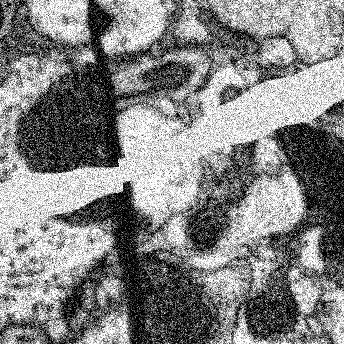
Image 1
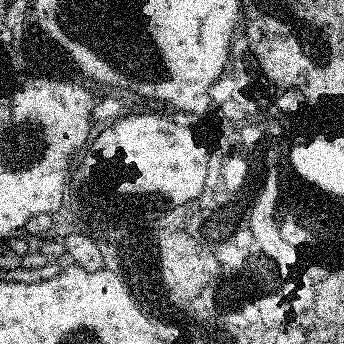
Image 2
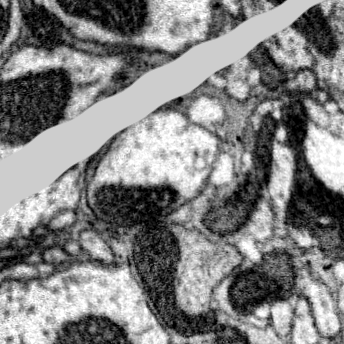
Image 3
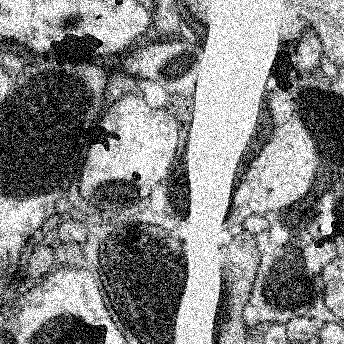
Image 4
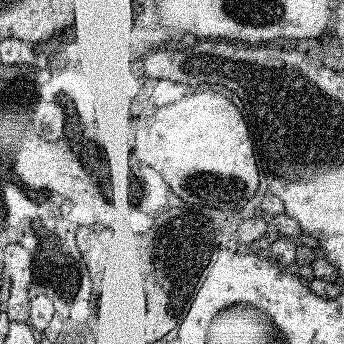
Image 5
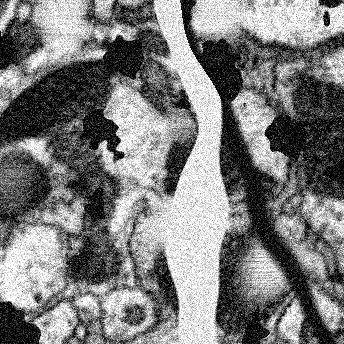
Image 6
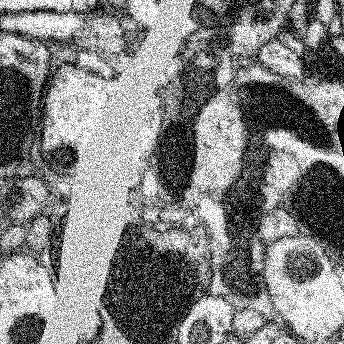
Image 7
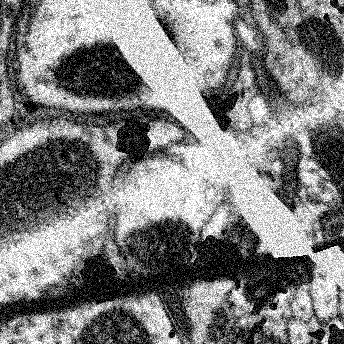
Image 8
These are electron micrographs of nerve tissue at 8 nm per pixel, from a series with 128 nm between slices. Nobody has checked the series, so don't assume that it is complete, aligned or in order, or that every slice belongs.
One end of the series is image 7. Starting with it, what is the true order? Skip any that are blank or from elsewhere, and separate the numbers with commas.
7, 6, 4, 1, 5, 8, 3, 2

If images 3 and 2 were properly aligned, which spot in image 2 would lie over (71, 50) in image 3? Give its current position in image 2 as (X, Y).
(72, 79)

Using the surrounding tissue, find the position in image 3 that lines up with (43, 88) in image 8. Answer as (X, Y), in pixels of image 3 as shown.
(47, 7)

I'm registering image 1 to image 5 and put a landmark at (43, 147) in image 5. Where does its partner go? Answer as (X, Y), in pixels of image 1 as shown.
(280, 194)

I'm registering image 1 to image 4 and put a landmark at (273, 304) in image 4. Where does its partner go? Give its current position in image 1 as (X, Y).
(262, 326)

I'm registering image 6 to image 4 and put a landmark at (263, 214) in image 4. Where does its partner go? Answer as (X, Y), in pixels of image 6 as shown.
(133, 190)

